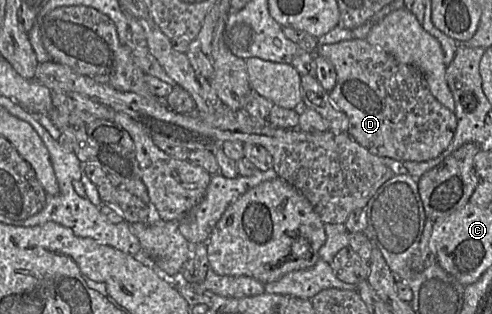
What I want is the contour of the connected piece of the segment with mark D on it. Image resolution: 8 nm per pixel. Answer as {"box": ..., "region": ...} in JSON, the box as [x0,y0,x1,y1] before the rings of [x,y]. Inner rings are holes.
{"box":[317,39,457,162],"region":[[[351,39],[317,47],[317,53],[325,57],[335,68],[337,82],[329,97],[332,104],[344,112],[349,120],[347,134],[358,144],[379,157],[401,162],[428,161],[441,154],[453,139],[457,118],[454,111],[443,106],[429,91],[419,69],[397,61],[392,55],[371,45],[366,39]]]}

